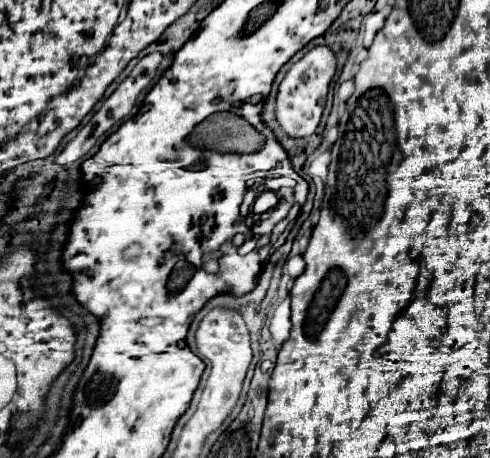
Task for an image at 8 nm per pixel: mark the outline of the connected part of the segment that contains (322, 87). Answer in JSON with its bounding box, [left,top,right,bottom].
[277,46,337,138]

